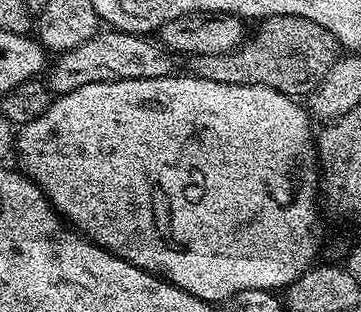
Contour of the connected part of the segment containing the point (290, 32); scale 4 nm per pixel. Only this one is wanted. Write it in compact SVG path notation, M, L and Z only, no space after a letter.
M269 16L258 21L256 28L259 29L256 32L254 29L232 52L190 57L190 75L209 78L209 82L269 86L286 96L303 98L321 83L325 74L329 74L333 62L341 55L341 45L333 38L333 34L329 34L329 30L325 30L325 26L317 26L317 22L309 22L309 18L304 16Z

